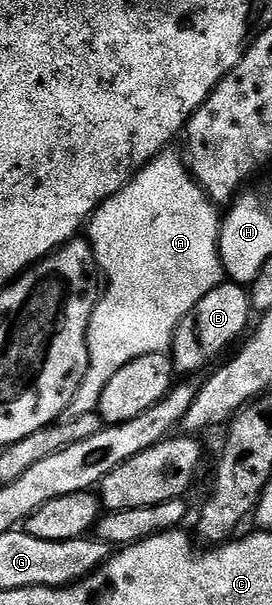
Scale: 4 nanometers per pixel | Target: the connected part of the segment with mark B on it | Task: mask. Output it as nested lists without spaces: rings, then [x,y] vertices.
[[[231,281],[219,283],[217,287],[210,289],[210,293],[206,293],[206,297],[202,297],[202,301],[198,301],[198,305],[194,305],[192,312],[180,322],[170,348],[173,368],[179,374],[181,371],[184,374],[181,376],[184,377],[192,377],[188,375],[194,374],[195,371],[207,372],[217,362],[215,359],[231,343],[239,344],[245,338],[253,322],[252,318],[254,319],[254,312],[249,288]]]

